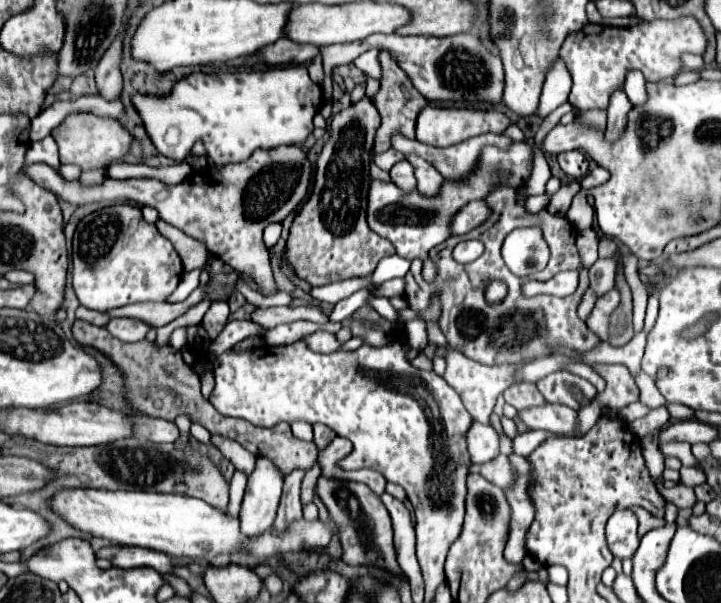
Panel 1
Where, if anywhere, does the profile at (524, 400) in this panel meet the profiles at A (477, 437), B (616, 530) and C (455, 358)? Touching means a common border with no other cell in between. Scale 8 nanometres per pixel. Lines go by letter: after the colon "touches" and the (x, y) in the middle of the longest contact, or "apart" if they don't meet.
A: apart
B: apart
C: touches (509, 387)

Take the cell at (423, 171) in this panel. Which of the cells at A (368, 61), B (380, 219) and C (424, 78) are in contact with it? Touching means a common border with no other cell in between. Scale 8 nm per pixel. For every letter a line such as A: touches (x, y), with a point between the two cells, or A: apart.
A: apart
B: touches (431, 195)
C: apart

